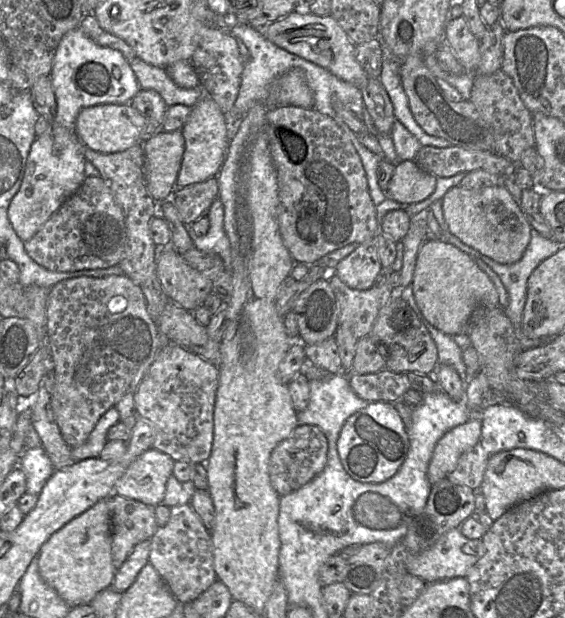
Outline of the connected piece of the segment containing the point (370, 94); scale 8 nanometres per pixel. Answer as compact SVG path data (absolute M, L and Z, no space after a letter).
M368 77L359 87L376 129L380 133L390 134L396 117L383 84L379 78Z

